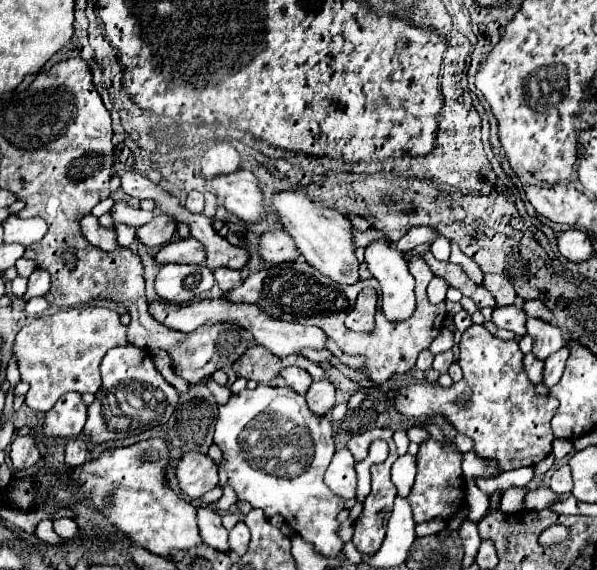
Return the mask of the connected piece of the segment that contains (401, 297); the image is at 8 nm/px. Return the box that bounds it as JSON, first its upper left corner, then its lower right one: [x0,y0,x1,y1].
[366,240,416,322]

